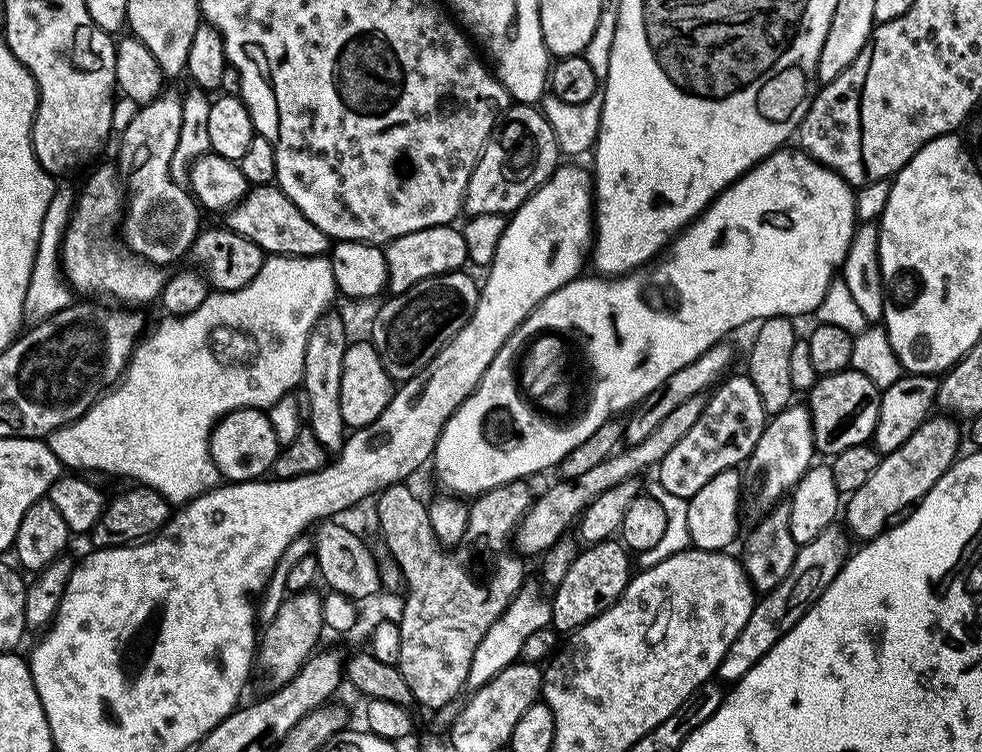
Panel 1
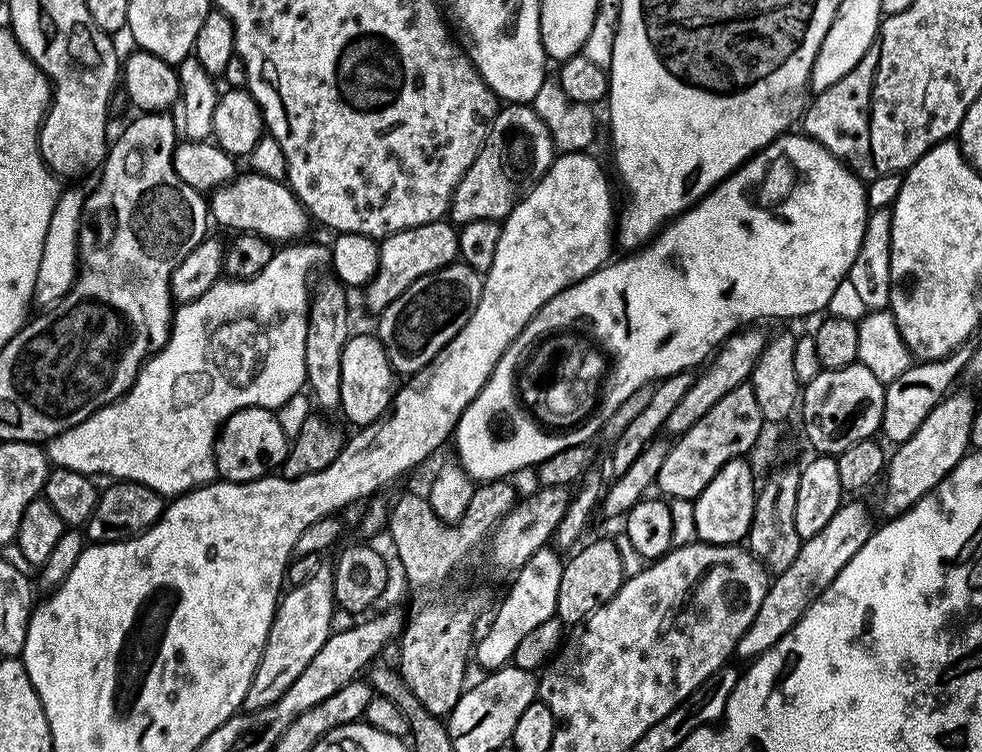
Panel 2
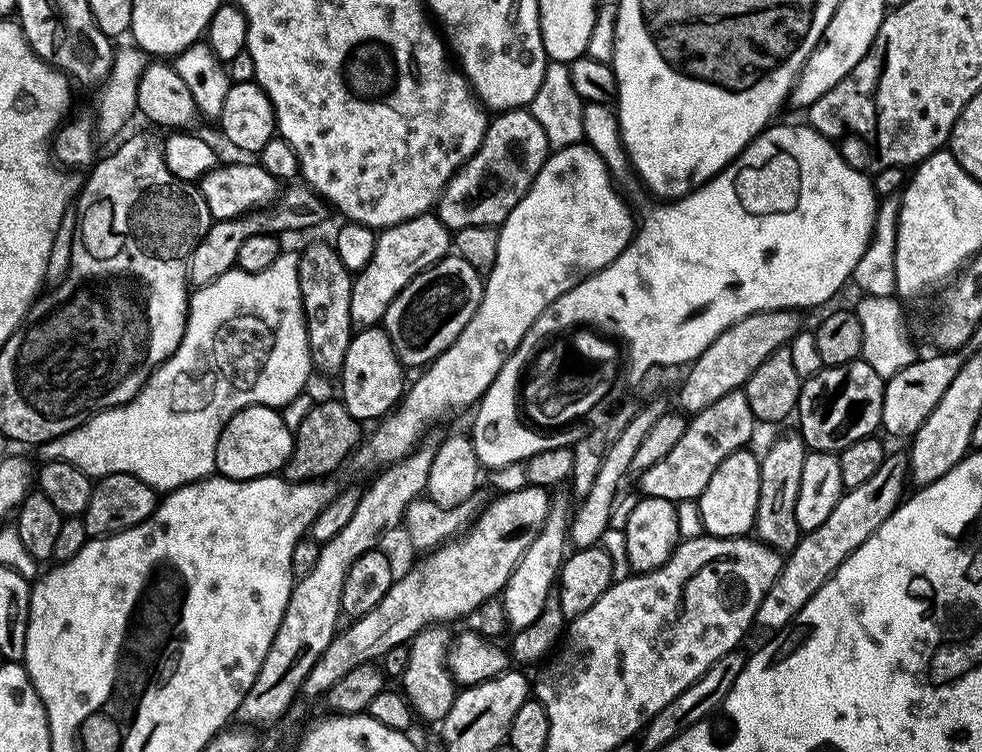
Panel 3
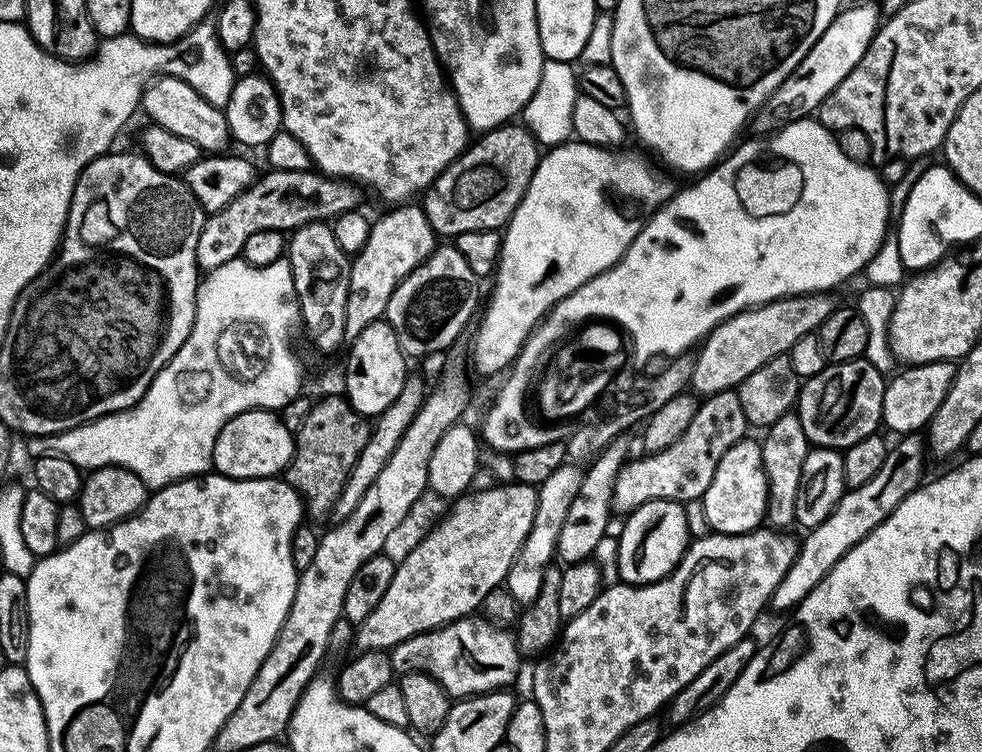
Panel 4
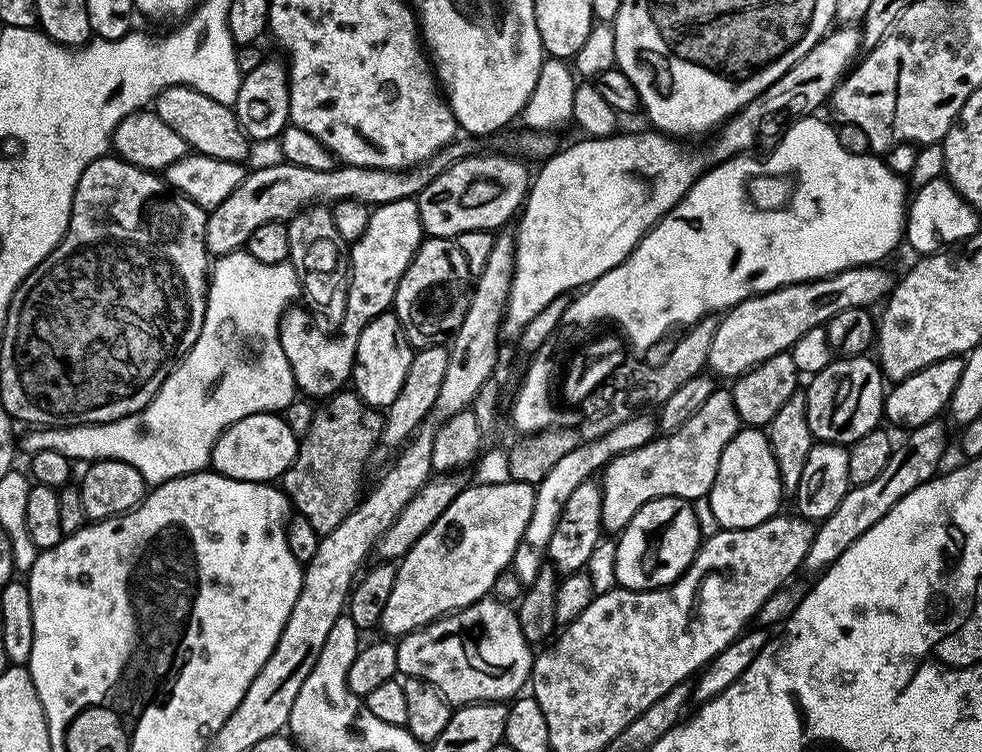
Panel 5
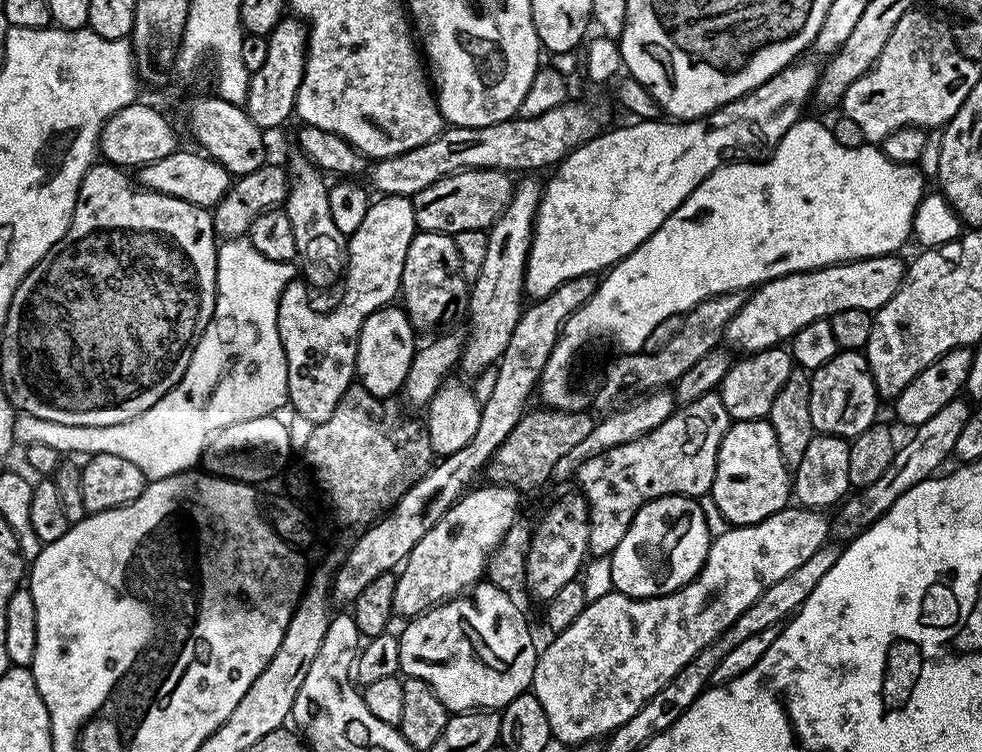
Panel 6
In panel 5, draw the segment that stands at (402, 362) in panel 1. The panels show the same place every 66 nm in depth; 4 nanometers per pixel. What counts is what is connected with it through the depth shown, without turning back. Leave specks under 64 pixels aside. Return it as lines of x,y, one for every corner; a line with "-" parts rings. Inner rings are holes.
428,236
420,241
420,248
414,254
406,274
398,282
394,311
398,322
402,322
402,330
406,330
406,338
413,349
443,345
462,326
462,318
466,318
466,310
470,306
470,298
474,287
472,271
466,266
466,258
462,258
462,250
458,250
455,239
446,236

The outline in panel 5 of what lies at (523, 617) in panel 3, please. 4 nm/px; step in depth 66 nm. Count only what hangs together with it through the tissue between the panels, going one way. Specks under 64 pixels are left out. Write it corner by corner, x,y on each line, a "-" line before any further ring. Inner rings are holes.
637,414
631,420
624,422
622,426
614,427
608,434
604,434
602,438
579,443
574,450
566,454
546,474
542,482
535,487
534,511
524,531
522,544
516,548
515,554
512,556
510,566
521,584
530,585
536,578
541,564
546,560
546,549
550,536
556,529
562,510
565,509
566,501
570,498
571,493
575,491
575,487
591,479
618,454
648,444
649,441
656,438
657,434
658,427
655,417
650,414

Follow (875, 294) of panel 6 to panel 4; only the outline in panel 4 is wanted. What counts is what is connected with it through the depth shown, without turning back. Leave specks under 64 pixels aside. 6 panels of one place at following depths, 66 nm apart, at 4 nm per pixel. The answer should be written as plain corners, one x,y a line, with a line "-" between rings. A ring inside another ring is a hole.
812,292
809,296
787,296
769,304
760,304
723,320
699,345
692,375
691,391
697,397
707,398
719,392
739,388
758,366
766,366
770,358
778,358
792,351
798,338
816,332
830,318
838,306
832,292

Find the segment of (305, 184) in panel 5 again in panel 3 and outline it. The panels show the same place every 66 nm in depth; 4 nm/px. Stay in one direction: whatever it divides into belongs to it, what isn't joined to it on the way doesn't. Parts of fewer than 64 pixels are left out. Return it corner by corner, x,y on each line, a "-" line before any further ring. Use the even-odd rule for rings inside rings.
296,186
285,187
288,189
285,192
283,189
267,208
261,208
254,212
245,212
243,216
235,216
229,220
218,220
209,224
206,234
200,239
198,246
194,246
194,250
190,254
186,265
189,285
193,289
204,288
210,282
214,282
214,278
218,278
222,274
229,272
231,268
236,267
238,250
242,246
242,242
246,242
246,238
254,238
254,234
262,234
263,232
271,232
273,234
281,234
280,232
300,232
303,228
312,228
315,224
322,223
327,218
328,212
330,213
330,208
326,201
307,186
299,186
300,188
292,187

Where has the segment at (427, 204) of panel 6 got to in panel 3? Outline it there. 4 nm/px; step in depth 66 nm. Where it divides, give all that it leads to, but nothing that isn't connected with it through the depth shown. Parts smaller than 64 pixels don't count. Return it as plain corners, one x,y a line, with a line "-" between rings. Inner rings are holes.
510,108
491,117
480,149
450,178
434,209
434,214
453,233
466,226
491,228
504,223
536,180
550,155
546,130
538,126
531,111

